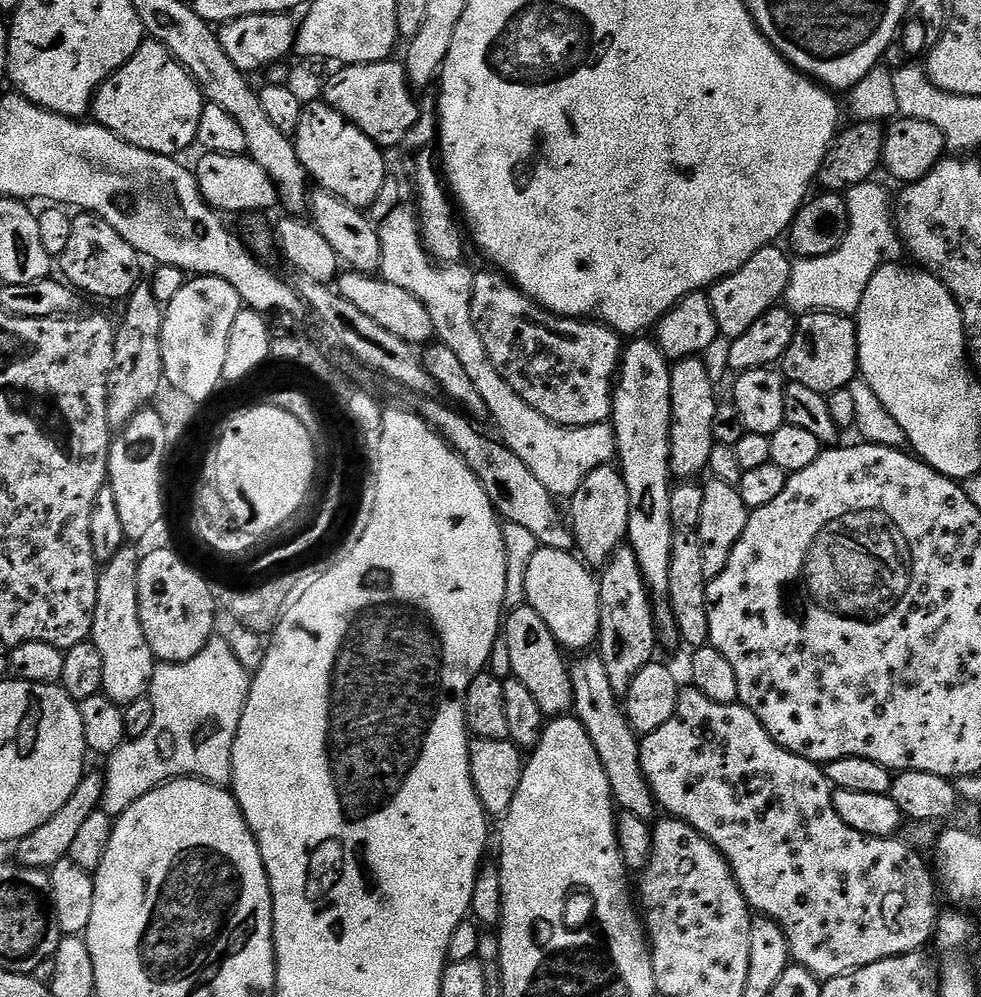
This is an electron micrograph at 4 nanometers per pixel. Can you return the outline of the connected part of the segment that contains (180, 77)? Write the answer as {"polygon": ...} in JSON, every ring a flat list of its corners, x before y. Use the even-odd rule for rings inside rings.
{"polygon":[[148,38,113,76,100,83,92,97,90,116,138,150,176,158,196,144,198,118,202,118,205,103,194,77,157,40]]}

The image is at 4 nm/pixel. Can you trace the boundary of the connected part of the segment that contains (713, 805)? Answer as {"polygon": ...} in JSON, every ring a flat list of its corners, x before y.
{"polygon":[[688,686,681,691,680,697,678,698,678,706,676,707,676,713,674,718,670,718,670,722,666,722,663,726,658,726,658,730,654,730,650,735,643,737,640,740,640,769,642,774,646,778,646,782,650,786,650,790,654,794,657,805,661,809,664,808,669,817,685,820,690,826,694,826,694,830,698,830,704,835,706,839,716,847,719,852,722,853,728,860,730,870,734,874,734,878,738,882,738,886,742,890,742,894,746,898,749,908,752,909,753,913,768,916,774,922,778,922,778,926,782,926,782,934,786,934,786,942,788,943,788,951,791,959,797,964,801,964,806,970,810,970,815,976,819,976,821,981,833,980,835,976,845,976,847,972,853,972,858,970,862,966,870,966,874,962,882,962,886,958,894,958,895,956,905,956,911,952,919,952,925,946,924,943,933,939,936,930,936,917,938,915,938,907,936,908,936,892,938,896,938,888,934,883,934,872,931,867,928,868,924,865,924,860,915,852,912,848,907,848,906,845,900,841,900,838,885,838,882,836,863,836,858,830,854,830,850,826,846,826,846,822,842,822,842,818,838,818,838,814,834,810,832,805,832,793,834,791,832,784,824,777,823,767,814,762,810,762,806,758,802,758,798,754,794,754,790,750,780,748,775,742,774,738,770,738,770,734,762,726,762,722,758,722,758,718,753,714,751,710,744,707,743,704,735,702,732,704,719,704,718,702,712,702,710,698,706,698,706,695,700,693,697,688]]}

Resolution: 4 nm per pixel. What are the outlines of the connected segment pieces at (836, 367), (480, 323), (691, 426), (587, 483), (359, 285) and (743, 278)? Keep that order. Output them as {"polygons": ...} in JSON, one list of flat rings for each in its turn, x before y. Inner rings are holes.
{"polygons":[[[810,312,797,319,794,342,790,342,790,350,786,350,782,361,783,375,791,383,798,386,810,386,810,390,814,390,820,396,827,398,834,392,845,391,848,385,857,379,859,370,855,319,840,316,836,312]],[[487,270,488,272,477,271,472,278,472,293,470,294,470,314,474,326,478,330,478,334,482,336,482,346,486,346,486,354,488,361,494,366,494,370,498,370,498,374,502,374,502,378,506,378,506,382,514,390,514,394,518,394,518,398,522,398,522,402,526,402,526,406,530,406,534,410,538,410,538,414,542,414,542,418,546,418,555,424,561,424,567,428,577,428,578,426,594,426,595,424,603,424,609,419,612,412,612,390,616,374,620,366,620,354,622,351,621,337,614,329,609,328,603,322,597,322,592,318,561,318,551,315,543,310,537,310,536,301,524,295,503,272,499,270]],[[691,356,677,360,671,365,670,402,672,403,672,429,670,430,670,452,668,467,673,477,688,482,701,471,707,469,710,462,710,450,713,446,712,427,714,410,718,403,717,385,704,366,703,359]],[[607,463,598,470,590,470,569,504,572,505,568,512,566,508,566,516,580,559,589,566,607,564,613,552,625,543,630,522,630,494,626,494,624,477,620,475,619,467]],[[348,270,335,281,334,288,342,298,346,298,346,302,358,306,358,310,362,310,366,318,378,322,382,330,390,330,390,334,402,338,402,342,413,346,424,346,435,337,434,324,430,322,430,316,426,314,422,302,414,298,414,294,402,290,402,286,394,286,394,282,386,282,376,274]],[[772,246,758,250,758,254,754,254,754,258,746,262,746,266,712,285,708,292,708,301,712,304,721,337,741,336,755,320,762,318,762,314,766,314,771,308,777,307,778,302,783,301,792,269,789,261,776,261,776,250]]]}

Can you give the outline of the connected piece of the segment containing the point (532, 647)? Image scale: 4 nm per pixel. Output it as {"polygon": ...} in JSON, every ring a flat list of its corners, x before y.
{"polygon":[[513,608,503,617,502,644,510,654,512,676,522,682,526,690,530,690,530,695,534,697,534,702,538,702,538,710,542,710,544,717,569,715,574,702,574,690,570,686,568,673,569,661,564,660,565,653,557,644,554,634,550,634,546,622,542,622,533,608]]}

